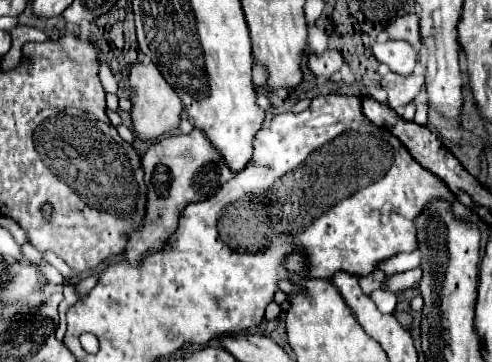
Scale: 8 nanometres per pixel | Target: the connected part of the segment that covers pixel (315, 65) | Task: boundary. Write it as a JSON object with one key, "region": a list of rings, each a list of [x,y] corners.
{"region":[[[325,51],[321,55],[315,55],[311,53],[307,57],[307,67],[311,69],[311,73],[315,77],[325,77],[325,79],[331,79],[335,71],[339,71],[343,65],[343,57],[341,53],[337,51]]]}

